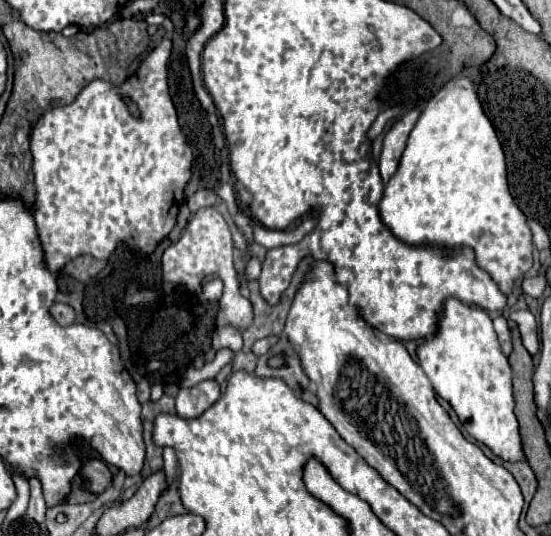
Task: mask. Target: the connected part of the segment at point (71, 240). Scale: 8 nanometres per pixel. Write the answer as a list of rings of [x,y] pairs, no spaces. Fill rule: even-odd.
[[[163,38],[161,44],[147,54],[139,70],[125,80],[125,84],[113,86],[105,80],[93,80],[81,90],[73,104],[47,110],[35,124],[31,134],[37,188],[35,222],[47,266],[53,274],[57,274],[65,262],[81,254],[107,260],[119,242],[125,242],[127,248],[139,254],[153,252],[175,226],[175,218],[183,202],[183,190],[191,178],[193,150],[181,132],[177,110],[169,96],[169,56],[171,40]],[[123,96],[129,96],[137,102],[141,110],[139,118],[129,114],[127,106],[123,104]]]

